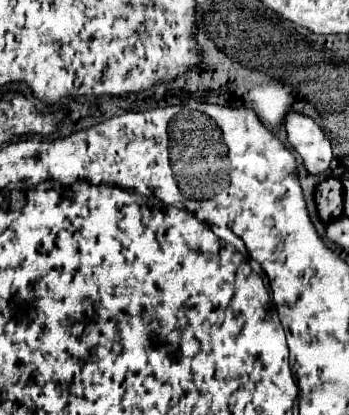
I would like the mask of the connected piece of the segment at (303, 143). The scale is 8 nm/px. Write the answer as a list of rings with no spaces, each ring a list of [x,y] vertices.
[[[288,113],[286,133],[288,143],[302,157],[306,171],[318,175],[328,169],[332,161],[332,145],[330,139],[324,135],[324,131],[316,125],[316,121],[300,113]]]

